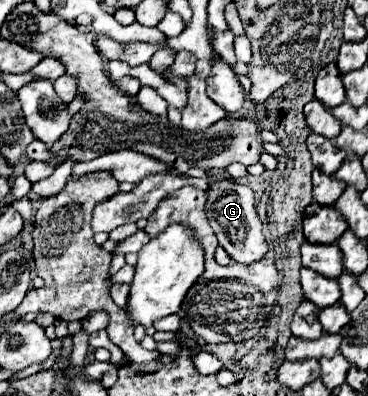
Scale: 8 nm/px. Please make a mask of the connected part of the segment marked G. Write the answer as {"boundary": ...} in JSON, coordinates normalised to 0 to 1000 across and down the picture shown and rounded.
{"boundary":[[[571,449],[571,475],[560,480],[560,520],[554,520],[560,551],[582,581],[582,591],[592,596],[598,621],[641,657],[658,667],[679,667],[707,657],[723,631],[723,601],[712,591],[712,561],[696,540],[696,520],[690,520],[690,485],[663,470],[647,465],[625,449]]]}

